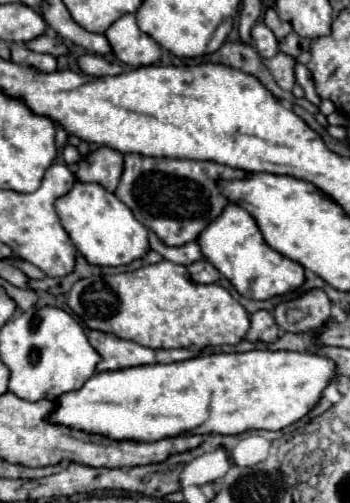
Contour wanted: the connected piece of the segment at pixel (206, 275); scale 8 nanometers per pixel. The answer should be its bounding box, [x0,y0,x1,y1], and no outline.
[188,260,220,284]

